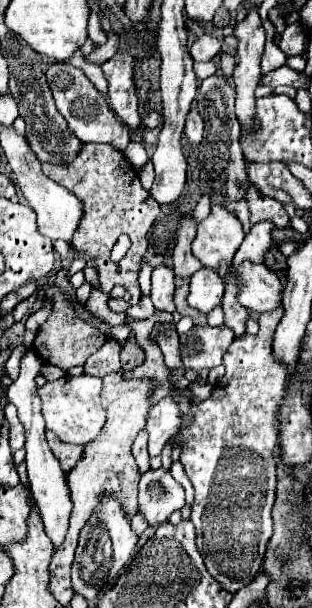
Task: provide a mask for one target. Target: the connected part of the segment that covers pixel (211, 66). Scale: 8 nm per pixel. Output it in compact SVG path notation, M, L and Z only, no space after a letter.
M209 60L209 62L195 62L193 70L195 70L197 78L203 80L203 78L209 78L209 76L213 76L213 74L217 72L217 64L215 64L215 60Z

